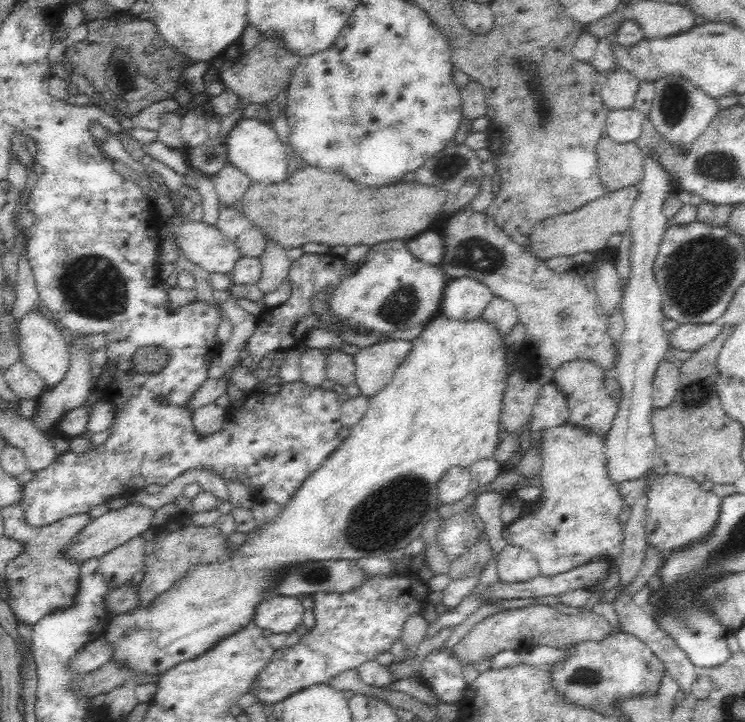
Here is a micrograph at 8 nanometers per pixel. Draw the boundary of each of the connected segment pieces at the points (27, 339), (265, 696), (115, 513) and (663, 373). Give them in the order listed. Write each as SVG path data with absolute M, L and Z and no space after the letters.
M37 308L30 312L19 324L19 350L20 360L36 372L44 381L45 386L50 389L58 386L64 377L69 367L69 350L66 339L60 332L47 321L47 318L40 315Z
M407 572L396 575L366 575L357 587L346 592L315 592L310 596L313 600L314 626L300 637L298 644L291 648L284 646L275 652L251 691L264 704L280 702L288 695L300 692L302 688L308 688L312 684L328 683L334 676L346 670L357 670L366 662L374 661L380 654L390 653L391 647L401 640L402 629L408 618L412 618L414 614L420 615L425 604L435 599L426 582L416 573Z
M129 502L128 505L109 510L102 516L91 520L90 524L83 528L82 532L76 536L74 544L68 546L66 553L80 562L84 562L87 558L102 556L105 552L112 550L112 548L124 544L127 540L135 536L142 535L146 530L152 527L152 520L154 520L155 510L144 506L142 503Z
M662 359L654 371L652 384L652 408L670 406L681 386L680 369L674 363Z

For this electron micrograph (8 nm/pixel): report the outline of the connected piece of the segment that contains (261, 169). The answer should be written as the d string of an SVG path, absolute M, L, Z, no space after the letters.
M243 117L229 130L224 143L227 148L227 163L236 166L253 183L273 184L286 180L289 160L270 121Z

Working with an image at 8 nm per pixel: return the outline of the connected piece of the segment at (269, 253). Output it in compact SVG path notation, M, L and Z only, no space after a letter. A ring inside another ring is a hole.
M265 238L264 252L260 253L259 259L262 265L259 281L256 286L264 292L276 290L282 282L286 281L286 275L291 265L291 260L278 242L272 238Z

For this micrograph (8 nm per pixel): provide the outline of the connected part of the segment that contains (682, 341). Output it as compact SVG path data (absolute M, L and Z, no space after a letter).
M720 321L708 324L680 324L675 330L669 333L666 332L666 335L668 335L668 342L674 348L695 353L700 348L704 348L706 344L710 344L714 338L718 338L724 332L724 328L727 327L726 324L722 324Z

